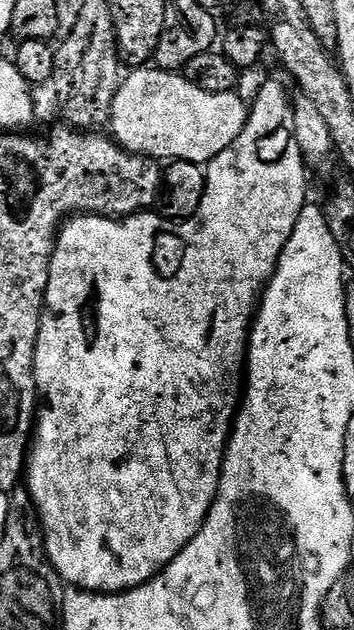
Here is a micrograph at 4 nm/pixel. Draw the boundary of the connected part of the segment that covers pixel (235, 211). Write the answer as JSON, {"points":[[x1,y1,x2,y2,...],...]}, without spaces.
{"points":[[265,83,257,100,248,108,245,127,239,137,235,137,230,147,223,149,223,153,208,163,203,205,190,219,170,221,152,210,122,217,81,213,62,226,57,245,53,248,45,308,41,311,39,337,35,345,33,376,39,406,35,412,31,446,27,451,27,490,41,518,49,563,57,571,62,584,79,591,106,595,142,587,163,571,167,564,175,561,175,557,187,549,187,545,204,525,217,496,225,445,229,441,235,408,239,403,236,394,233,396,231,392,225,391,229,387,229,374,237,362,237,366,242,362,261,293,275,273,279,257,295,229,295,221,299,221,299,213,305,208,305,171,305,157,293,135,290,92,287,93,281,83]]}

